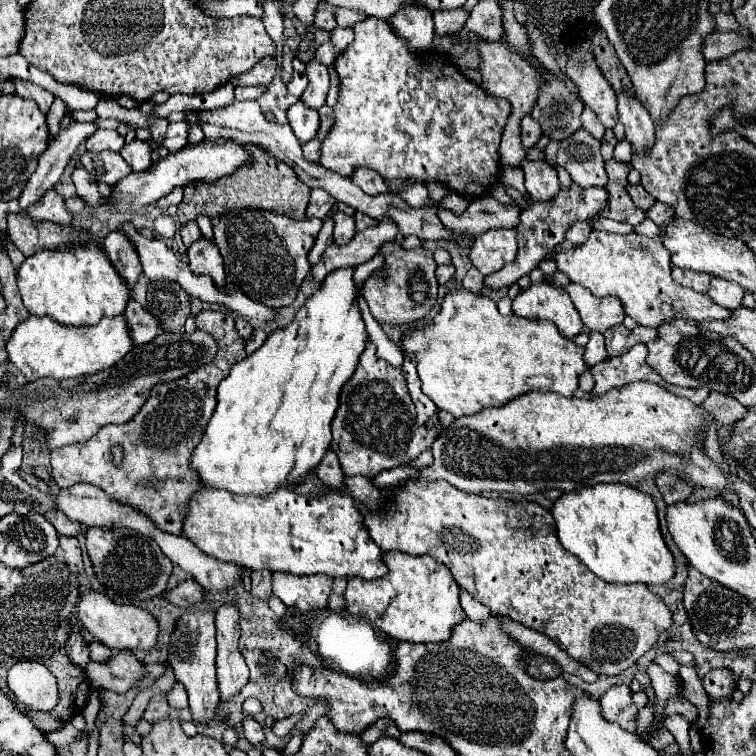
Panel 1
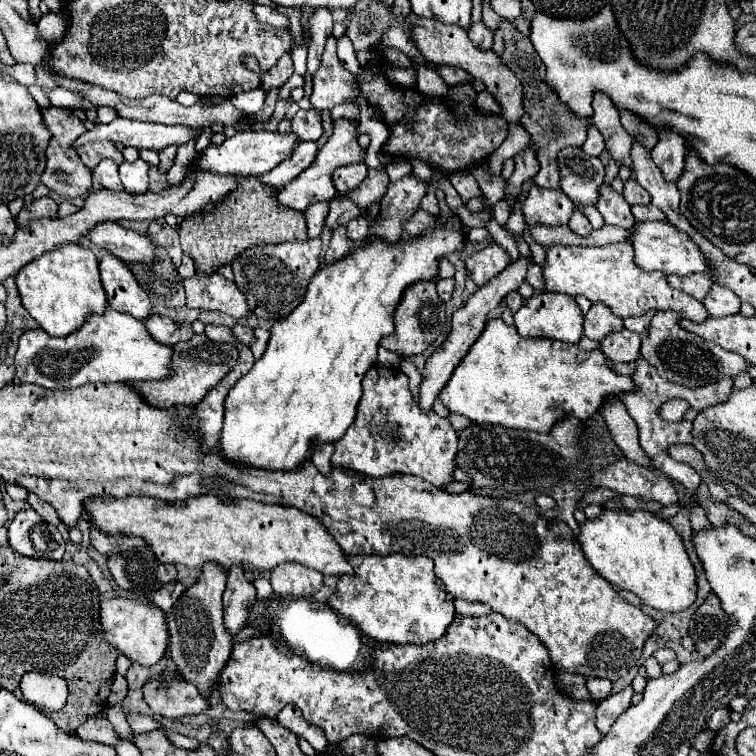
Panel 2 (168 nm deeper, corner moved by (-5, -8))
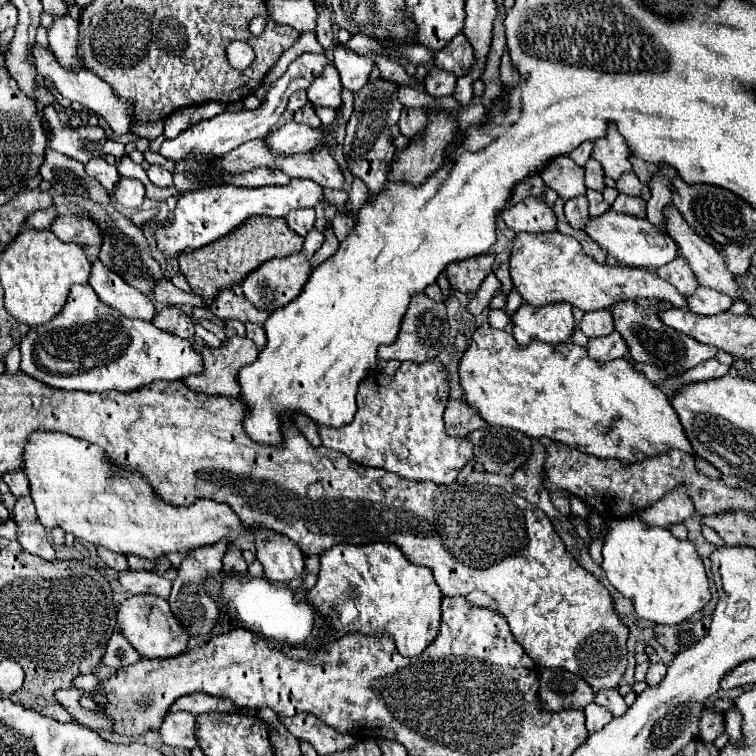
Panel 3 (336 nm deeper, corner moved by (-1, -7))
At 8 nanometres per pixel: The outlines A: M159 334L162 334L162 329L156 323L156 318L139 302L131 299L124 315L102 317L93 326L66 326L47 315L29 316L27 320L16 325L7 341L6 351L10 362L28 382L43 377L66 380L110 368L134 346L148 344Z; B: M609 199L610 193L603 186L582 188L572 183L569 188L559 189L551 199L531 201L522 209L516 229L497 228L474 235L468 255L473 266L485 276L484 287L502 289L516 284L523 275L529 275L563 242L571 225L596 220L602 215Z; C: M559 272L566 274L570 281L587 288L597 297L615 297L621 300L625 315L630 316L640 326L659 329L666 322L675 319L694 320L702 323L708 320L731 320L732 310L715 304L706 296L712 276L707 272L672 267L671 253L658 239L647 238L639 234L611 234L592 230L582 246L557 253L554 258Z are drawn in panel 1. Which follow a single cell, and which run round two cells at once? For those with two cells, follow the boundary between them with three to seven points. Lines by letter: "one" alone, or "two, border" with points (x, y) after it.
A: two, border (124, 315), (129, 336), (134, 345)
B: two, border (516, 228), (518, 247), (516, 256), (504, 266), (485, 277)
C: two, border (672, 267), (670, 275), (675, 281), (705, 294)

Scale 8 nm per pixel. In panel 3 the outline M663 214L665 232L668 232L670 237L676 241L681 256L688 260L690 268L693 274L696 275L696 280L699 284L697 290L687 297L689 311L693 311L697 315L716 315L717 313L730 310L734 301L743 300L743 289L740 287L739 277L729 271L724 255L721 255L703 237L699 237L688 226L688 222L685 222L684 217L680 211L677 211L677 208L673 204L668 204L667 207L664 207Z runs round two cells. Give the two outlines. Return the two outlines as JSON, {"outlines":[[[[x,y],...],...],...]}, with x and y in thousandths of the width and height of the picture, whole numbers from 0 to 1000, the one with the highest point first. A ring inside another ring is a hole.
{"outlines":[[[[884,270],[882,274],[878,274],[877,283],[880,307],[884,307],[886,313],[894,319],[901,339],[910,344],[917,362],[921,364],[925,378],[944,382],[951,385],[951,388],[959,388],[963,393],[967,393],[970,398],[983,397],[983,382],[979,380],[978,366],[964,358],[958,337],[954,337],[954,335],[951,335],[943,324],[933,319],[930,313],[925,313],[923,310],[910,299],[910,294],[906,294],[905,287],[899,279],[896,279],[896,275],[890,272],[890,270]]],[[[931,378],[922,380],[922,384],[915,386],[915,390],[909,394],[911,411],[931,418],[963,411],[971,402],[967,393],[963,393],[959,388],[951,388],[951,385]]]]}

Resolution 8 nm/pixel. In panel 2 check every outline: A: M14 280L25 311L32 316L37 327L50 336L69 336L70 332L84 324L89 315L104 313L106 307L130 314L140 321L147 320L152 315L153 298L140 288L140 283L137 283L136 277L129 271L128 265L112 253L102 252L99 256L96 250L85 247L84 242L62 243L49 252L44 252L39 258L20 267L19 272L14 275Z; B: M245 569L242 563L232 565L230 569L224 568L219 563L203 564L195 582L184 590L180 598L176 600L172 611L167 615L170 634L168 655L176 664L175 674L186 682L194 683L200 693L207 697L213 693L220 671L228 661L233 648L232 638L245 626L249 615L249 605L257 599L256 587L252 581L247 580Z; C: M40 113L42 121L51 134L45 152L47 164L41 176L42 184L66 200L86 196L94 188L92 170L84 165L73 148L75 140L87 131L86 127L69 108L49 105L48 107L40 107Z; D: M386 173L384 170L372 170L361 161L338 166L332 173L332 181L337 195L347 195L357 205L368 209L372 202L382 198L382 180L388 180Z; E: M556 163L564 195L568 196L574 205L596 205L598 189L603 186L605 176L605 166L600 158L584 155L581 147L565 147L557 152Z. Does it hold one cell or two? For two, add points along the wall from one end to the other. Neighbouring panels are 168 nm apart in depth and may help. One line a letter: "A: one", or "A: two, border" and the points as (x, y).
A: two, border (99, 256), (97, 263), (99, 279), (108, 306)
B: two, border (227, 569), (225, 588), (222, 594), (223, 621), (226, 629), (233, 636)
C: one
D: two, border (368, 168), (364, 178), (347, 194)
E: one

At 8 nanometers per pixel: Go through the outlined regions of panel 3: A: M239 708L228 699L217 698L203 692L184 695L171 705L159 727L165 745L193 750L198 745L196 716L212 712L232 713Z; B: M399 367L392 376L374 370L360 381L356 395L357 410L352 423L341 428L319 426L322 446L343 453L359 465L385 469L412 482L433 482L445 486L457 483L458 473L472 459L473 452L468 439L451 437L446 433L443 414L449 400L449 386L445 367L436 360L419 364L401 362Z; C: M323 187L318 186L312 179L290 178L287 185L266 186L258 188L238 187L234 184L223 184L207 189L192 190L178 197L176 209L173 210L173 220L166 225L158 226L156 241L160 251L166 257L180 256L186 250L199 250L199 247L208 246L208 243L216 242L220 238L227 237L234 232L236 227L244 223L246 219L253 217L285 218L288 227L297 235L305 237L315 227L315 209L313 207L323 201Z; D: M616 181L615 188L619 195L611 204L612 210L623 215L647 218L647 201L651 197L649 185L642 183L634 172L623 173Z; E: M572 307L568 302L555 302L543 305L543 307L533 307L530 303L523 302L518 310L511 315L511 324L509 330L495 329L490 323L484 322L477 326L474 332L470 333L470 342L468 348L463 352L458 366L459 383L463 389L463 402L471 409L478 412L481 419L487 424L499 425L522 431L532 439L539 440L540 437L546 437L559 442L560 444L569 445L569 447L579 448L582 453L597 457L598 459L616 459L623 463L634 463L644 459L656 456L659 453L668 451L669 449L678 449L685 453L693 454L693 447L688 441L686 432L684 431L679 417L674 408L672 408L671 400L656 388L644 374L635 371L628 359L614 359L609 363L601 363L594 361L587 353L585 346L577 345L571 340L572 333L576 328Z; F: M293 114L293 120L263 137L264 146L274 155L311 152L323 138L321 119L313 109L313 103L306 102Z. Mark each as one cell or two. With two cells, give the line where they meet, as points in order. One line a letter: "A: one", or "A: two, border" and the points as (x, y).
A: two, border (169, 712), (185, 711), (195, 716)
B: one
C: two, border (312, 208), (295, 208), (284, 217)
D: two, border (619, 193), (639, 196), (646, 201)
E: two, border (509, 329), (513, 338), (522, 346), (532, 340), (542, 340), (545, 342), (570, 340)
F: two, border (292, 120), (306, 125), (319, 128)

